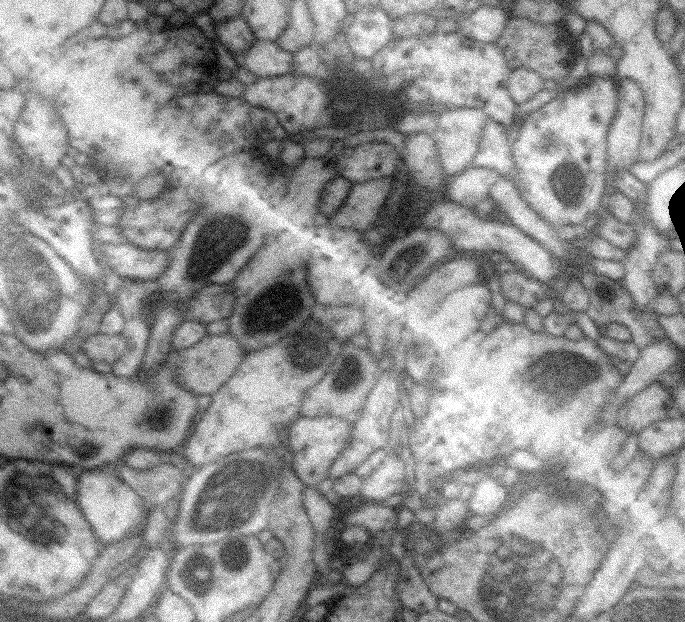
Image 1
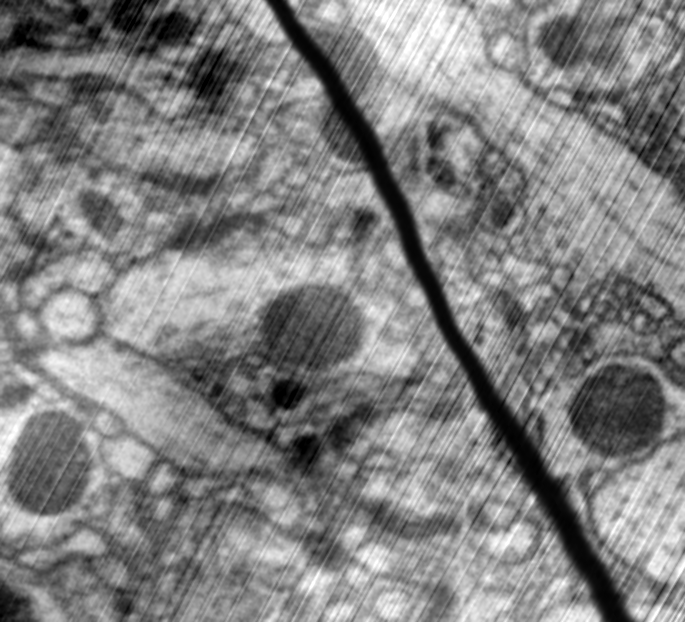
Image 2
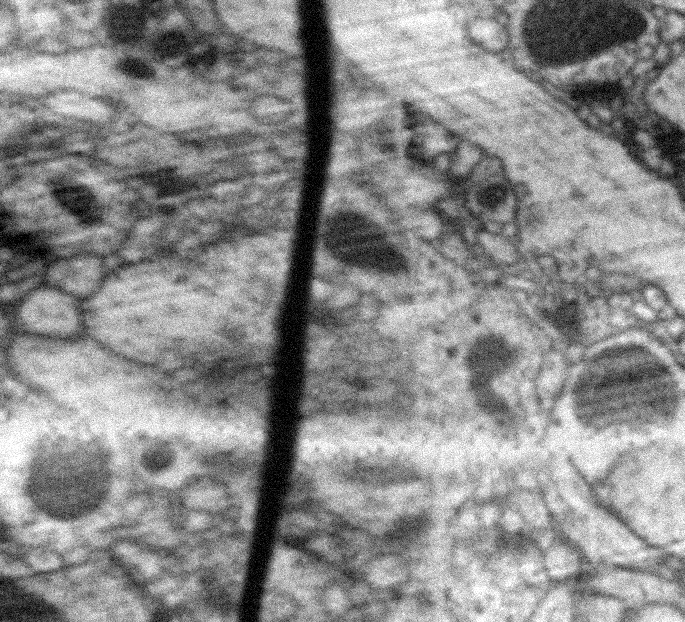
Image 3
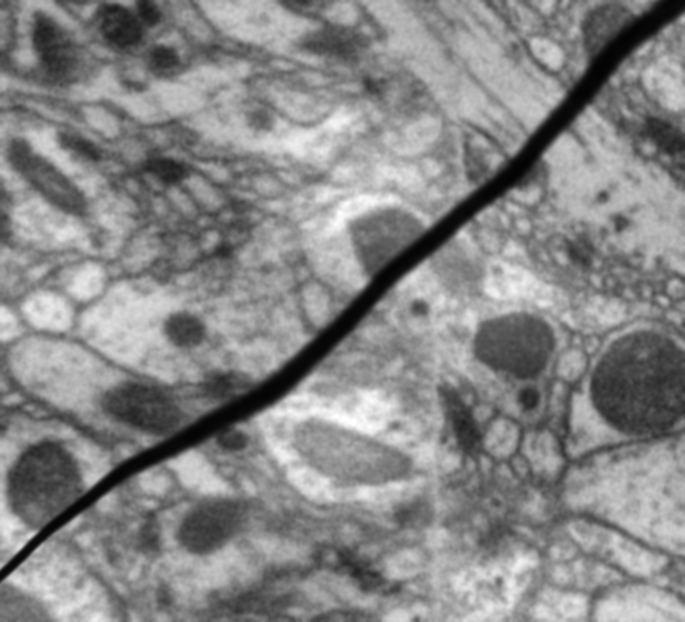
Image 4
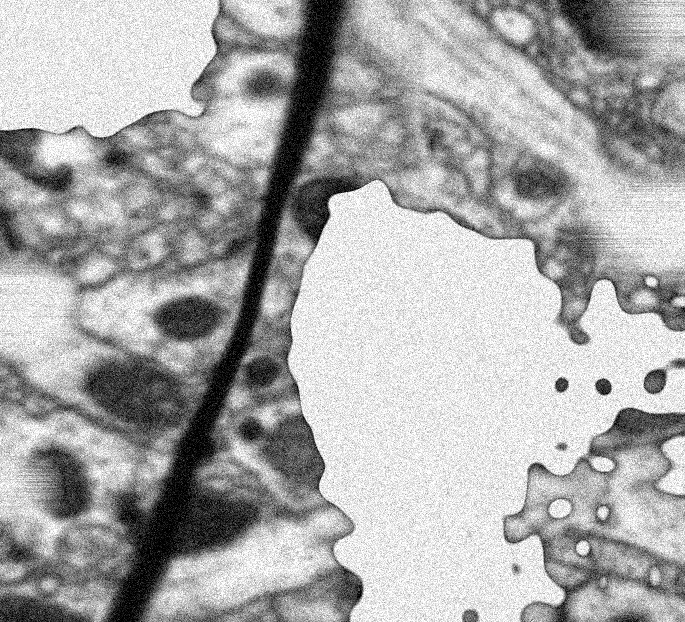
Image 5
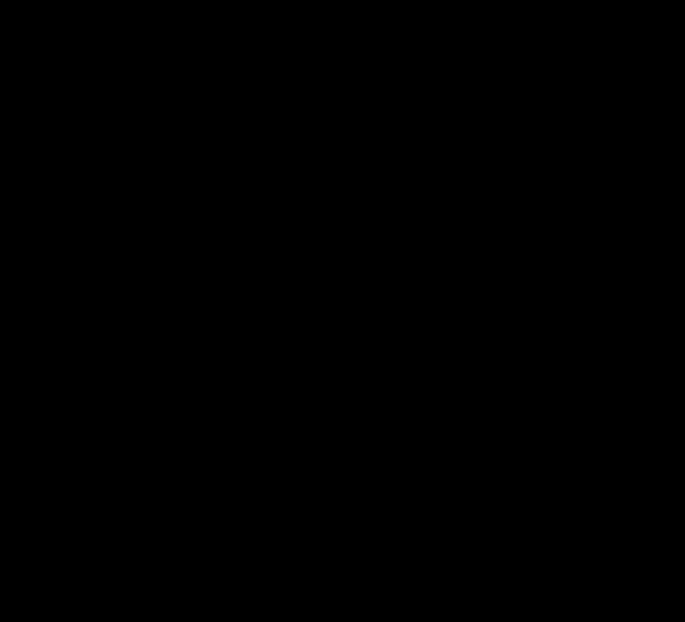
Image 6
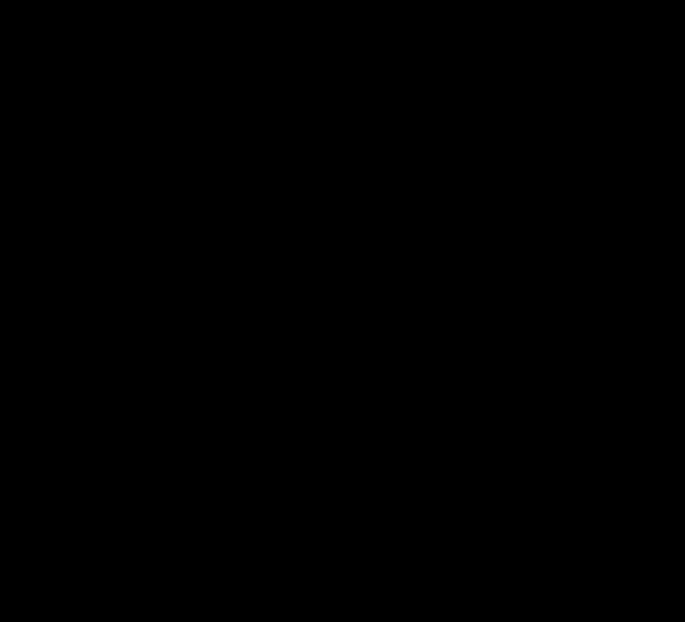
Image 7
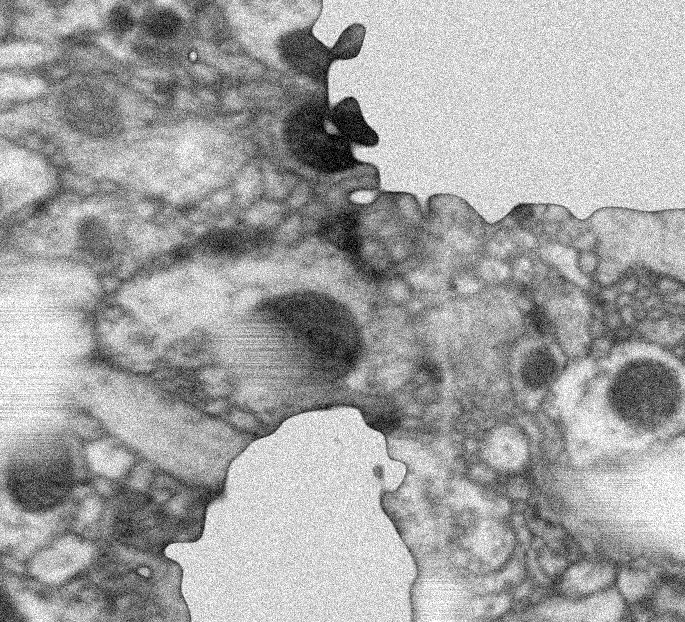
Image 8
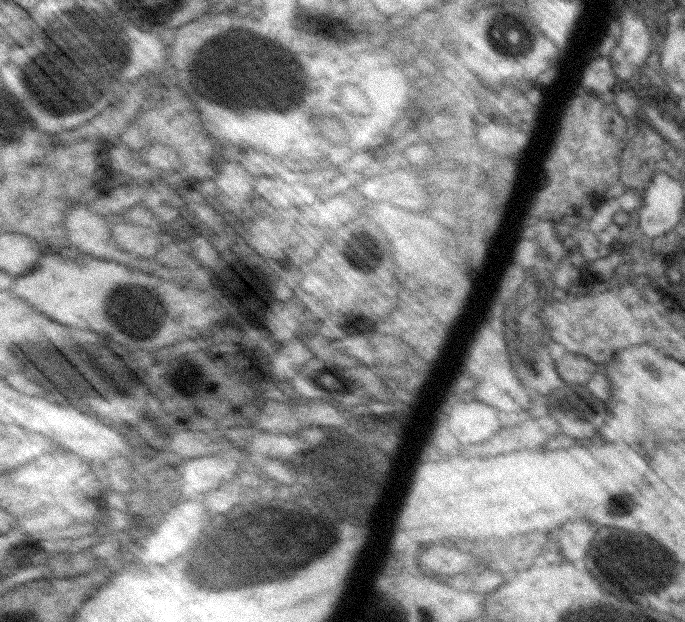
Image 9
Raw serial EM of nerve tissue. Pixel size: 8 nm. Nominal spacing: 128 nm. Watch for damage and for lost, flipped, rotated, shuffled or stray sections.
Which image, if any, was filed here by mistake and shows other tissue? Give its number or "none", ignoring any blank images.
1

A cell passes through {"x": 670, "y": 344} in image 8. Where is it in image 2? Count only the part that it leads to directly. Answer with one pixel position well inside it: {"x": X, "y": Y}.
{"x": 608, "y": 338}

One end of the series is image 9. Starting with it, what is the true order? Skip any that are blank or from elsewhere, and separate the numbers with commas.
9, 5, 4, 3, 2, 8

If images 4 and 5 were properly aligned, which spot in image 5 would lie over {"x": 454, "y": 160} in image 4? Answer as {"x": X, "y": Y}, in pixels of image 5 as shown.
{"x": 412, "y": 133}

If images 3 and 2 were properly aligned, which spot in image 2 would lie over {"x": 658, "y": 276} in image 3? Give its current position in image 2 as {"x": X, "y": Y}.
{"x": 662, "y": 287}

